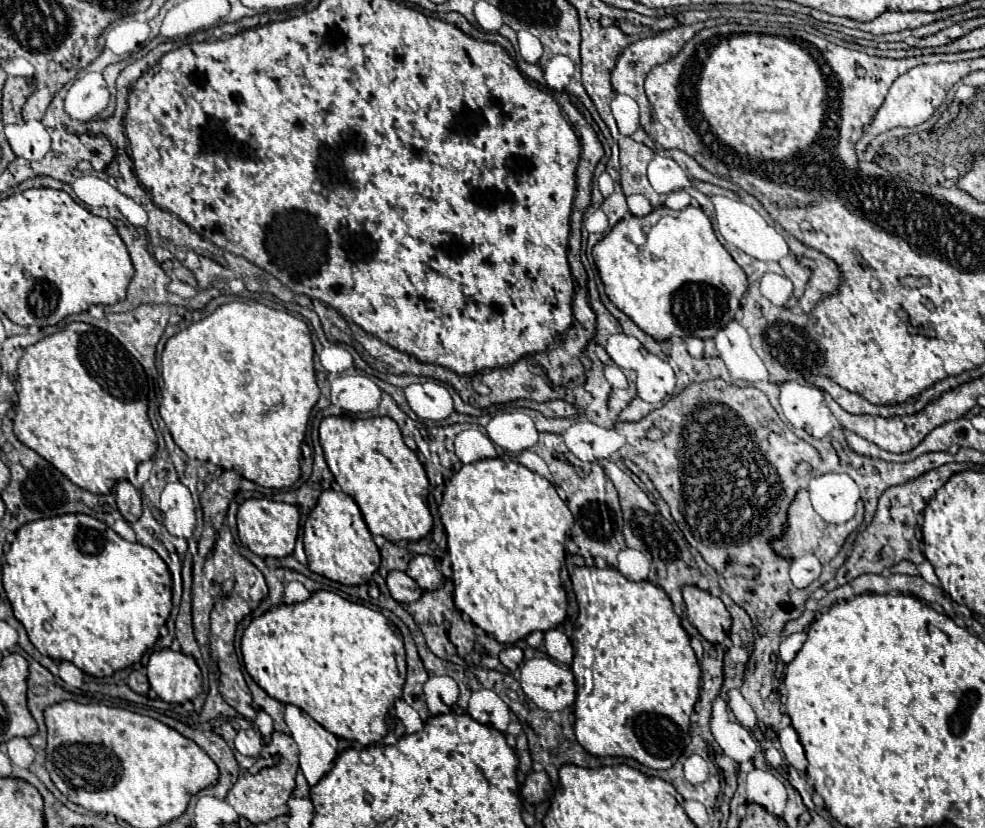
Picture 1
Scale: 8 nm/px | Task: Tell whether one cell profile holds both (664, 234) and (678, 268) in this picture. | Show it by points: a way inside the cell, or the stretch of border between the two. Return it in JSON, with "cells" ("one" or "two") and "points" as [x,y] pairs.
{"cells":"one","points":[[682,249]]}

